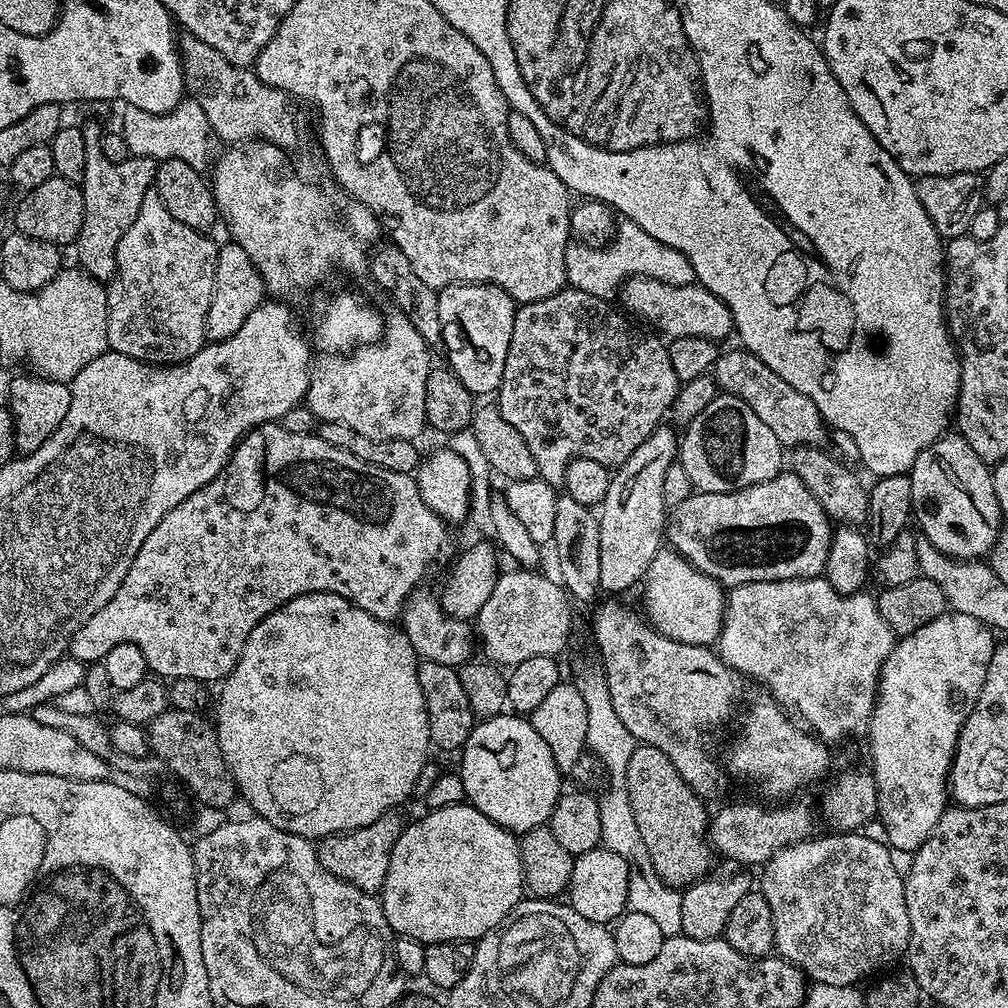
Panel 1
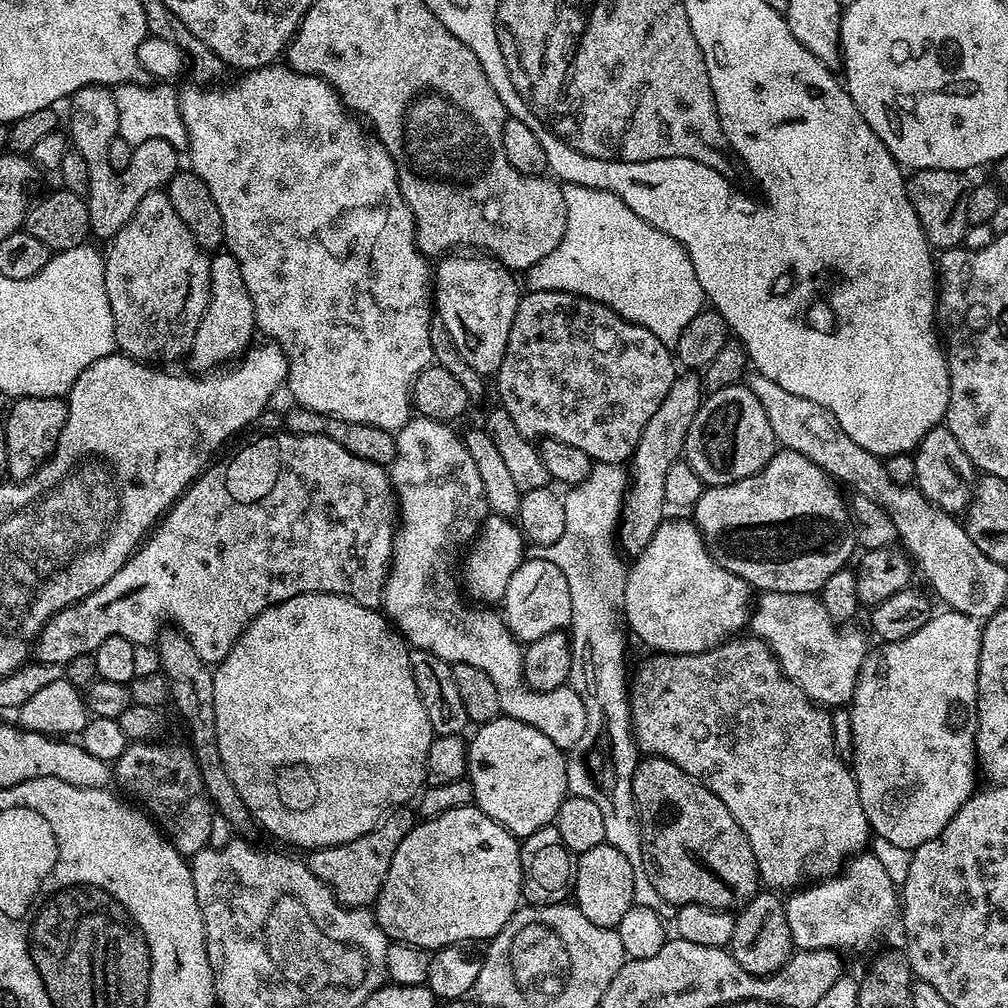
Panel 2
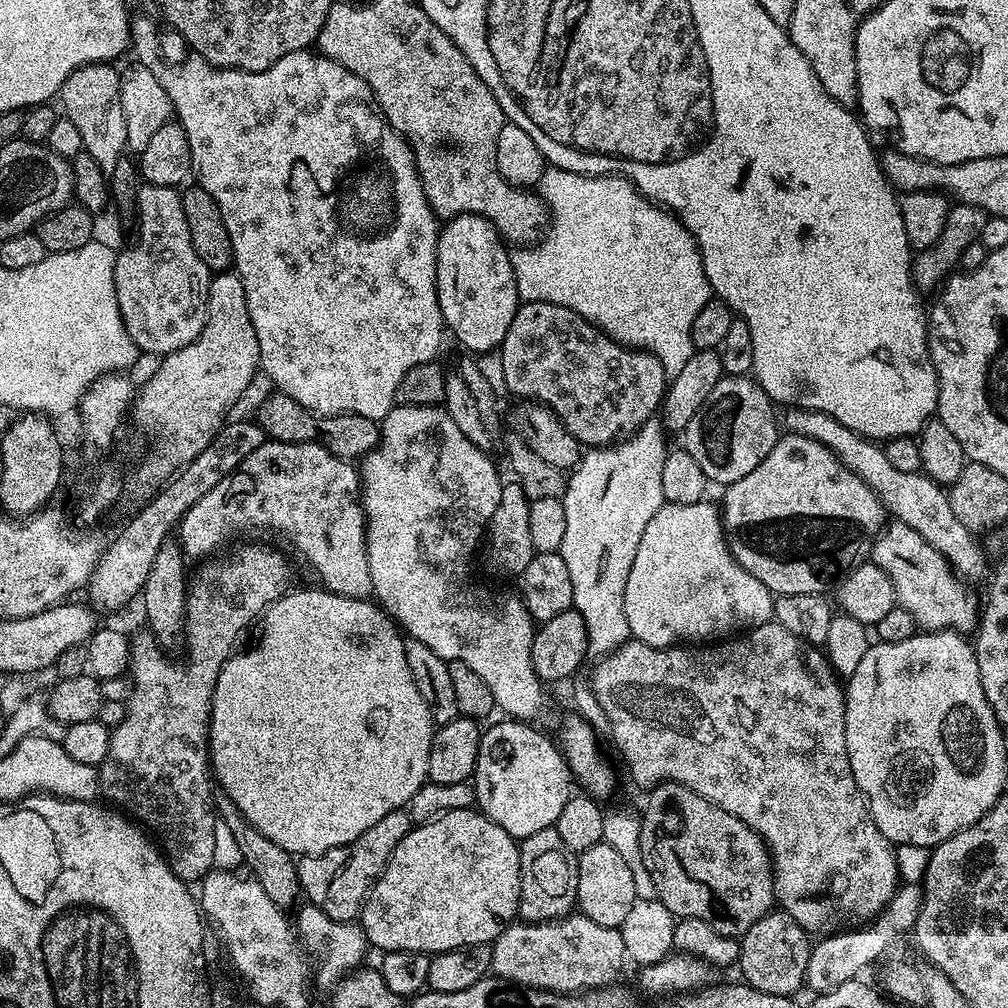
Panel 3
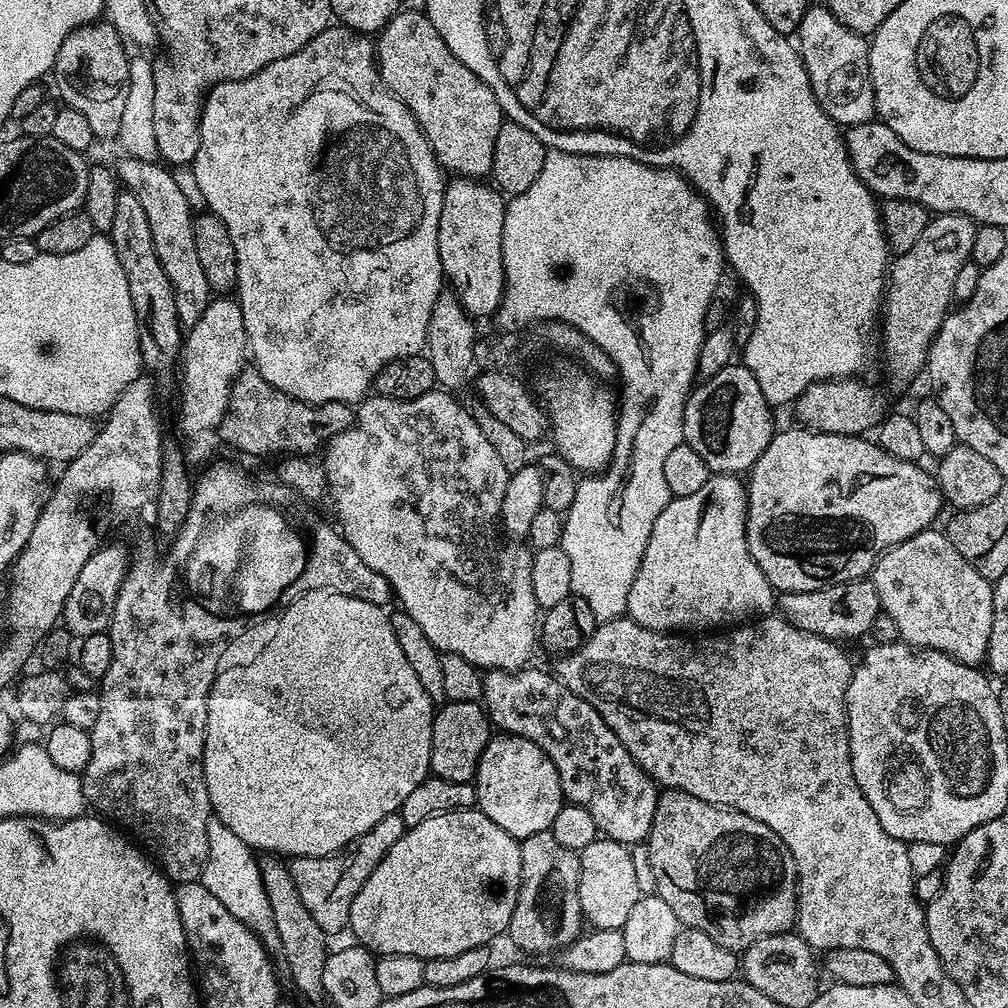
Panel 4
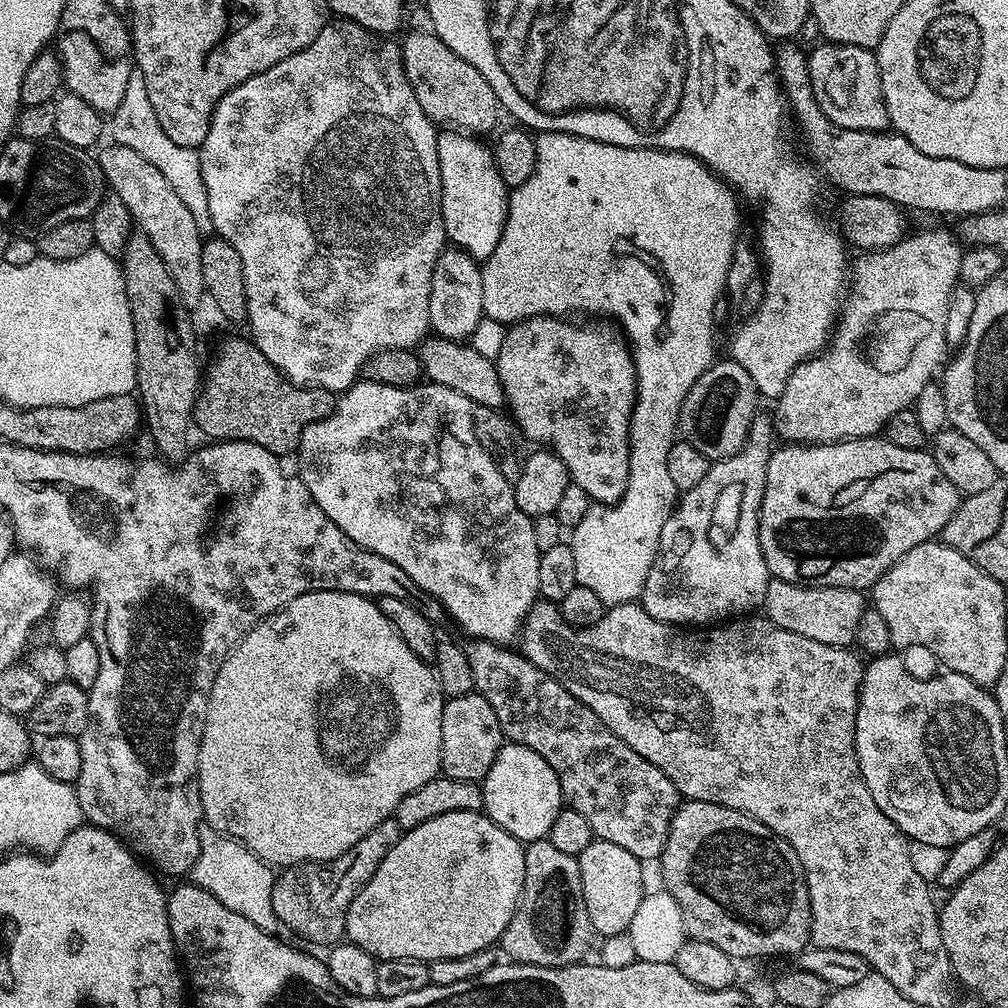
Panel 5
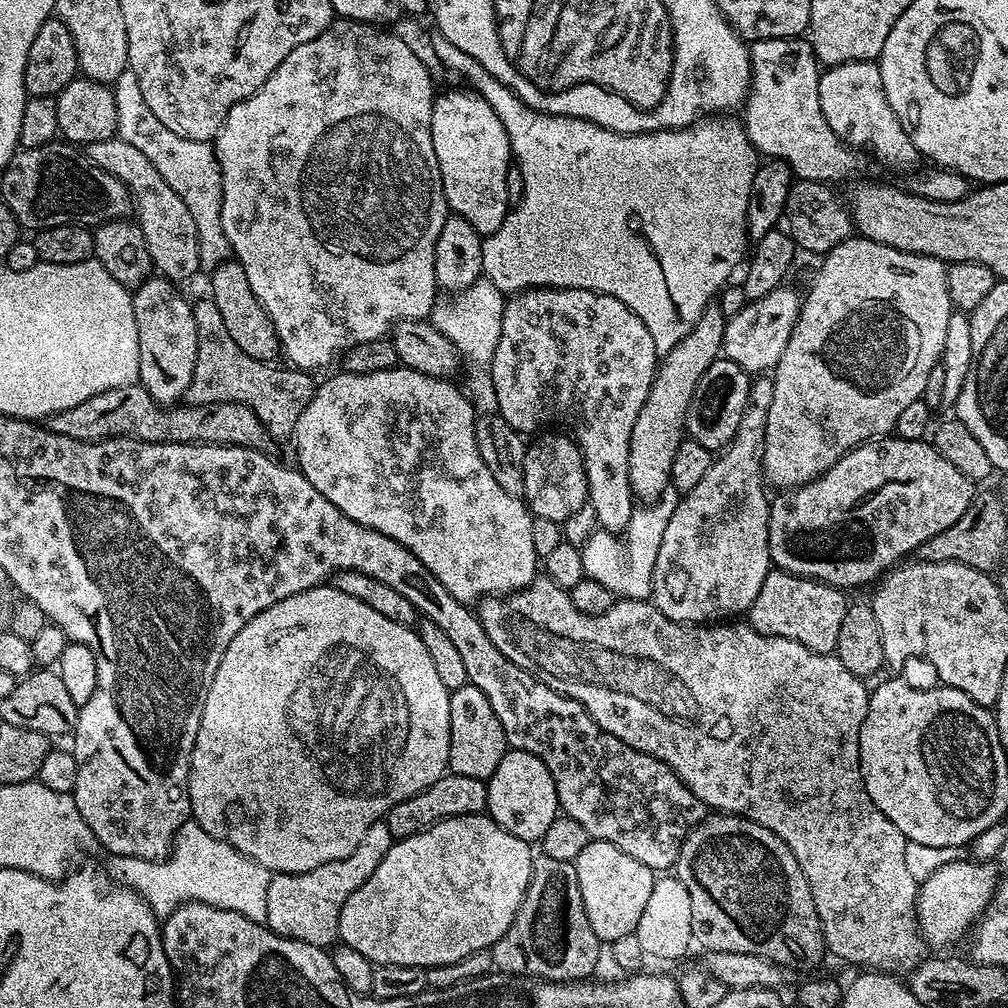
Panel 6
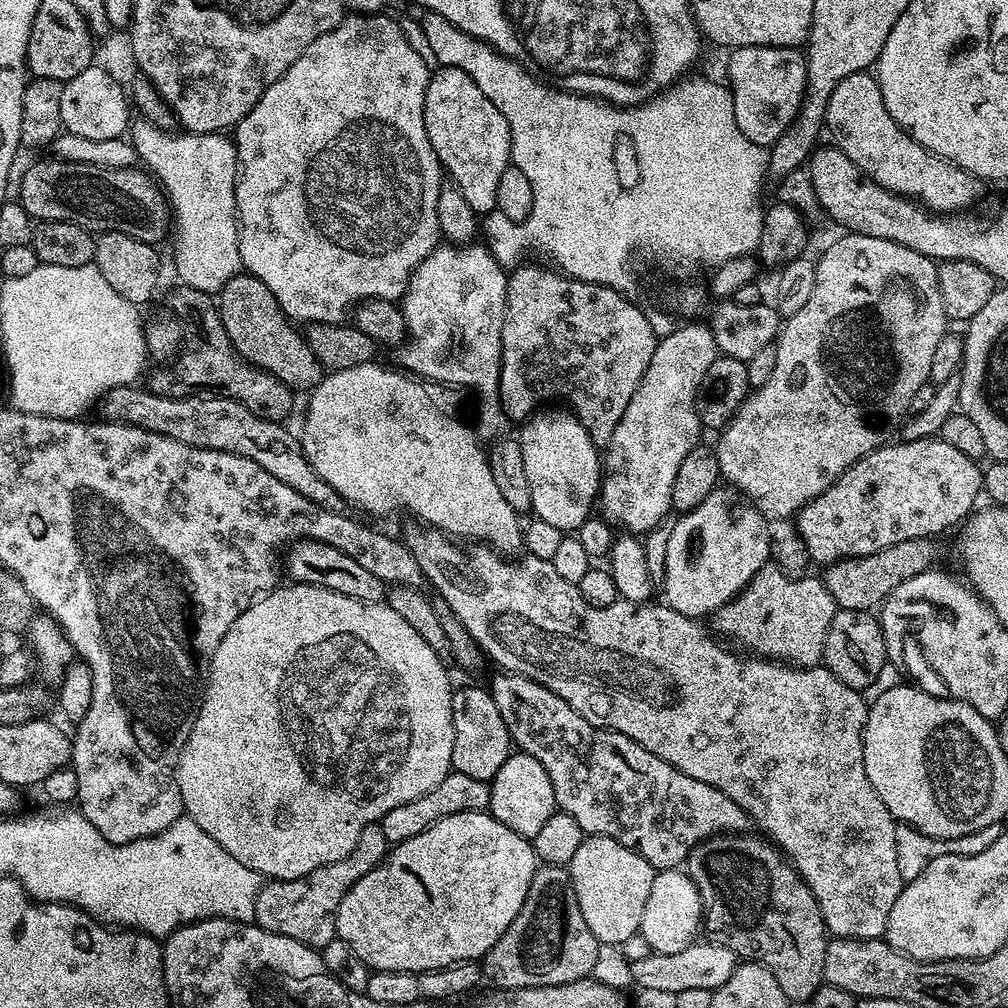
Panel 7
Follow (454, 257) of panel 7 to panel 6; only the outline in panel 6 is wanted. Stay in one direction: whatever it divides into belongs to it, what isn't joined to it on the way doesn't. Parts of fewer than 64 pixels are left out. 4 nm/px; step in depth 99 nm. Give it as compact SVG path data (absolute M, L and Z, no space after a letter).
M480 278L464 291L449 295L446 299L449 300L437 299L436 305L432 307L430 323L446 334L450 342L454 342L463 367L468 367L468 384L472 387L475 407L480 410L495 409L496 395L491 370L494 350L498 350L498 334L502 334L505 293L498 291L487 278Z

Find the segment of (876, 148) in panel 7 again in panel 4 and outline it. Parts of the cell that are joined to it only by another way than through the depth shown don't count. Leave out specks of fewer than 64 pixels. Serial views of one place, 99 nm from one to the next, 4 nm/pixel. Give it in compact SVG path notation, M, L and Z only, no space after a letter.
M810 6L798 29L798 51L804 59L816 101L838 126L865 124L876 116L874 82L870 78L869 41L850 30L827 6Z

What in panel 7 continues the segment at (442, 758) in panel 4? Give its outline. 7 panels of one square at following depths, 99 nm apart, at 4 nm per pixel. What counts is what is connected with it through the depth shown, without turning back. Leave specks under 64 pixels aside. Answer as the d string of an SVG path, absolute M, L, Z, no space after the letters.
M468 684L465 688L457 687L452 693L452 717L454 718L452 771L466 774L469 778L491 782L494 774L502 770L502 762L506 762L506 758L514 748L512 735L506 730L506 722L502 722L502 714L498 714L498 706L494 706L491 691L487 687L479 688L476 684Z

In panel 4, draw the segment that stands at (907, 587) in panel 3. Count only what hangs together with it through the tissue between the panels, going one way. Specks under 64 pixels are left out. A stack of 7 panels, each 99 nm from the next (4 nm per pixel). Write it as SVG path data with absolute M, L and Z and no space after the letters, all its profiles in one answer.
M935 527L928 528L882 553L870 573L871 582L878 590L882 611L897 623L903 643L914 648L932 648L963 664L983 665L988 658L990 626L994 622L993 581L982 578L982 574L954 550L947 535L936 531Z

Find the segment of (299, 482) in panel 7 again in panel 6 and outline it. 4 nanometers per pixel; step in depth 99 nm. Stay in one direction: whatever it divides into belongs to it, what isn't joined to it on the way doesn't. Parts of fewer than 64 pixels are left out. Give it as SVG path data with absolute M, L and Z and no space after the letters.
M139 382L126 386L114 386L114 390L102 390L70 410L47 417L46 427L54 434L66 434L82 442L112 440L115 436L129 436L155 444L233 444L243 448L256 448L268 452L268 431L258 422L254 410L241 404L185 404L161 406L150 398L148 391Z

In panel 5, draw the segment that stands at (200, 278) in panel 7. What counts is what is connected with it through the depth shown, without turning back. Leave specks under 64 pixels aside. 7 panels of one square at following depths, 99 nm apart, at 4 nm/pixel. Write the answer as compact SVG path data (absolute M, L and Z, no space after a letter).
M135 70L130 74L130 82L126 85L126 95L122 97L122 103L118 110L110 113L111 139L117 144L130 146L137 154L142 154L150 166L157 168L162 173L162 178L170 182L170 187L178 198L182 198L186 210L194 214L194 222L201 234L213 231L212 219L210 218L210 202L206 198L206 182L202 182L202 166L200 165L200 154L195 148L183 148L178 142L171 140L166 135L166 130L158 126L158 118L154 114L154 106L150 106L148 91L144 85L142 74Z

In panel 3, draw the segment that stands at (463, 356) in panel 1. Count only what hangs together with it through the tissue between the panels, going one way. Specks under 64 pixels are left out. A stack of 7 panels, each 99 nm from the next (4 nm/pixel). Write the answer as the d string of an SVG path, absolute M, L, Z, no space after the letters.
M474 214L453 216L439 229L436 289L447 331L451 335L453 332L457 342L472 352L495 353L522 303L504 237L489 220Z

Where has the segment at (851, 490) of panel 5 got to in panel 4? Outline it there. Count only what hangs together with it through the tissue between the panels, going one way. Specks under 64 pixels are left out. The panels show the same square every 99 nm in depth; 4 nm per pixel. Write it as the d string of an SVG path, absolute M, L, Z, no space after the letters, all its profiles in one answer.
M803 426L788 428L785 432L777 431L772 440L762 450L758 462L747 473L746 487L748 489L748 521L746 522L746 538L750 546L750 554L754 562L766 574L766 578L771 582L773 589L777 593L786 592L809 592L810 590L822 590L831 584L845 584L851 580L865 579L876 567L876 561L880 555L888 552L894 546L906 542L906 538L914 538L914 534L925 532L926 529L933 527L937 522L936 515L940 512L940 507L945 507L944 495L940 492L939 483L931 471L920 468L921 466L914 460L903 460L894 458L886 454L879 444L863 435L858 436L839 436L833 432L818 432Z

